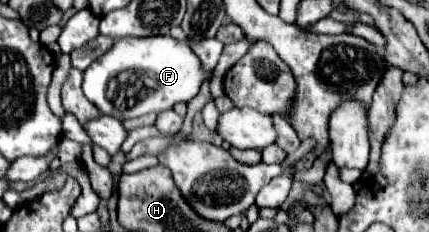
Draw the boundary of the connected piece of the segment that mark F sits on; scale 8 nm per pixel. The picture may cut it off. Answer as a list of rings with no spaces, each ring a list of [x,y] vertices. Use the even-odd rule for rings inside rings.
[[[156,35],[146,39],[118,39],[110,51],[106,51],[102,57],[98,57],[86,71],[84,71],[84,95],[100,109],[104,115],[114,115],[116,119],[128,119],[128,117],[140,117],[146,113],[162,113],[166,109],[172,109],[180,101],[190,101],[196,97],[202,79],[210,79],[200,67],[200,59],[194,55],[188,43],[178,41],[170,35]],[[120,73],[128,73],[130,77],[130,91],[134,97],[122,91],[110,91],[114,89],[114,79]]]

